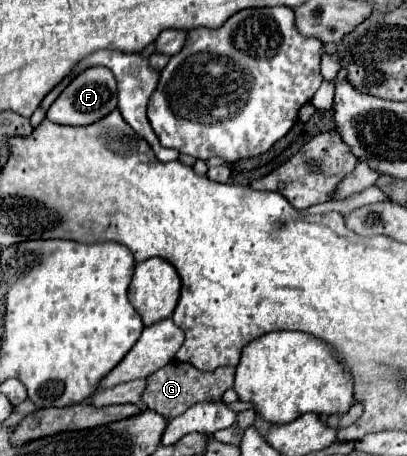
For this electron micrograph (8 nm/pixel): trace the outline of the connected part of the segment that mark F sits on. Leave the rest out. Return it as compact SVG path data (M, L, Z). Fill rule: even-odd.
M94 66L94 68L88 68L86 72L82 72L80 76L76 76L68 84L68 88L58 96L58 100L46 112L46 118L60 126L90 126L116 110L116 106L118 106L116 96L118 96L118 92L116 92L114 74L108 68Z

